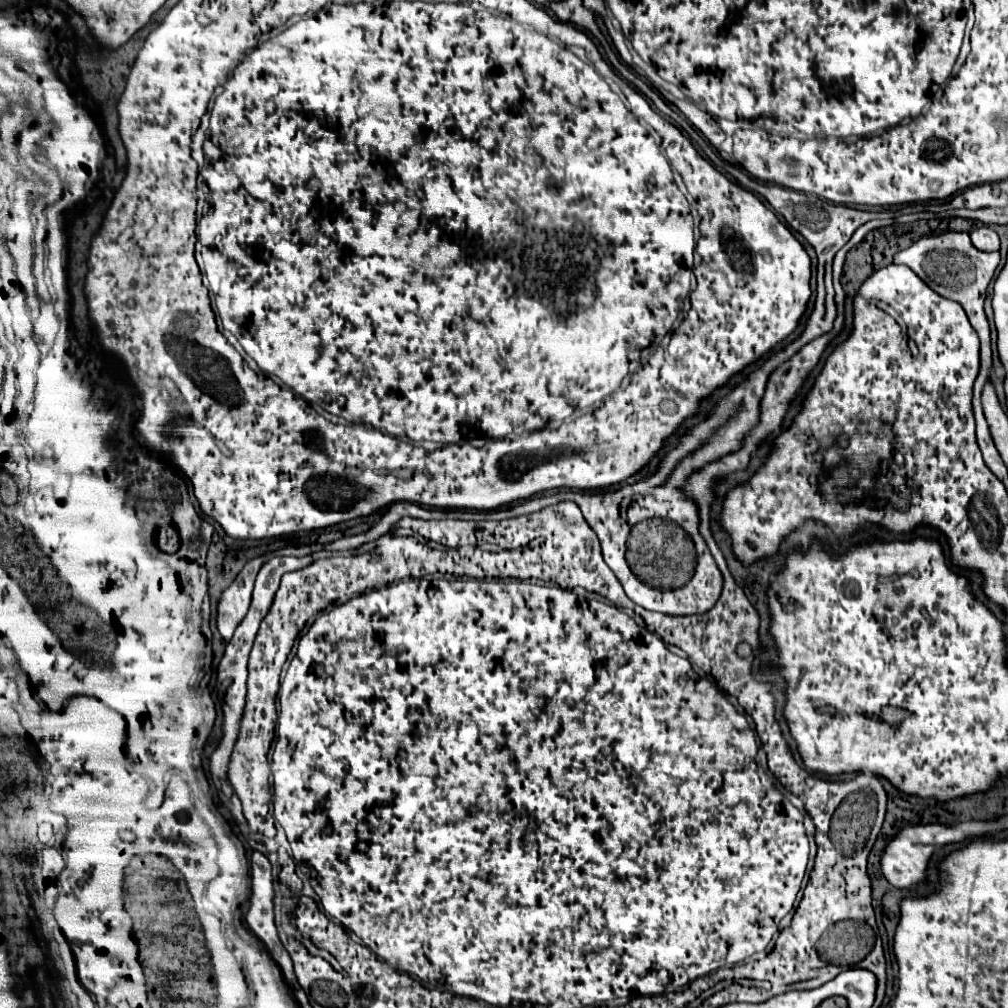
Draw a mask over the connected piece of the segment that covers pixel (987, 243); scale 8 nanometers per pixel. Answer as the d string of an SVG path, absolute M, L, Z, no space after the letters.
M983 226L983 228L975 228L969 232L971 236L971 242L975 248L979 250L985 250L985 252L991 252L991 250L999 250L999 236L995 230L991 230L989 226Z

